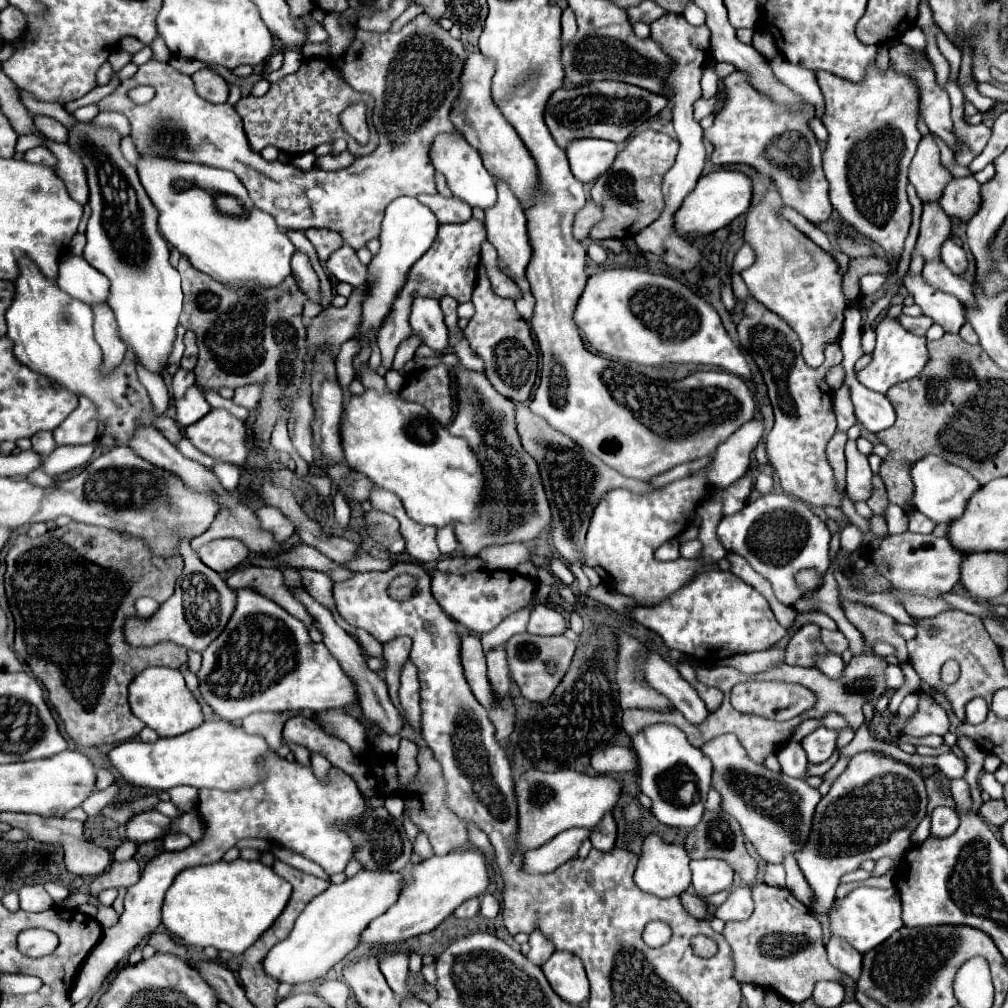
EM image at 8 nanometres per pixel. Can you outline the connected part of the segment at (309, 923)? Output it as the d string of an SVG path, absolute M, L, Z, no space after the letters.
M359 871L355 877L345 879L339 885L331 883L303 909L289 937L269 949L267 957L261 963L263 971L279 983L289 985L311 983L325 977L335 963L339 963L351 949L357 947L361 929L365 929L369 921L385 913L385 909L389 909L389 905L397 901L399 881L399 873Z

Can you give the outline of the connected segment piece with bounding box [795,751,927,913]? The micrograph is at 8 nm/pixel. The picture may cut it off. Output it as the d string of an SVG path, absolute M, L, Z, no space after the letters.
M861 751L851 757L831 791L819 801L805 849L795 853L805 879L813 885L813 893L817 893L813 909L827 913L835 901L841 875L855 871L863 861L903 857L911 849L909 837L925 817L925 807L927 791L919 771L891 757L875 755L873 751Z

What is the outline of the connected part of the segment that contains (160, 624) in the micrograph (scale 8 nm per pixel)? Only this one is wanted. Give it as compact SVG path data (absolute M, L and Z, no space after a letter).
M181 541L181 555L183 555L183 579L177 583L175 593L161 603L159 611L147 619L147 621L137 621L129 619L125 625L125 639L131 645L155 645L157 641L173 641L177 645L183 645L191 651L203 651L213 639L219 637L219 633L225 629L229 623L237 595L227 587L223 577L215 573L213 569L205 567L201 559L193 553L189 547L189 541Z

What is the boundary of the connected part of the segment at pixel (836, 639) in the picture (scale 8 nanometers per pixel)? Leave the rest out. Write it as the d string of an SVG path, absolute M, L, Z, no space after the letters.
M821 629L821 641L829 647L829 651L841 655L843 651L847 651L847 639L841 631L831 631L831 629Z

